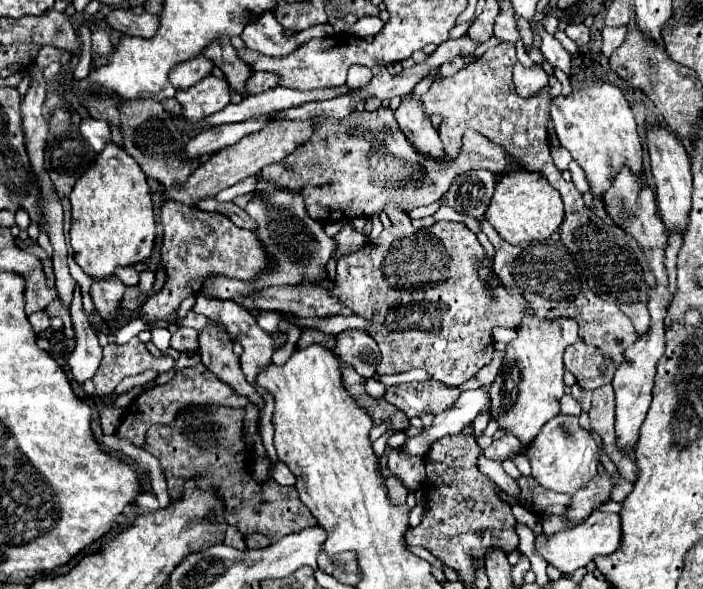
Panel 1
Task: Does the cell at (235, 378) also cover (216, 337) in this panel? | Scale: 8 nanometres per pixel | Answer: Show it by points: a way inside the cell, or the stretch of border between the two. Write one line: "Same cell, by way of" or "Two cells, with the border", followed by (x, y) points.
Same cell, by way of (234, 372)

